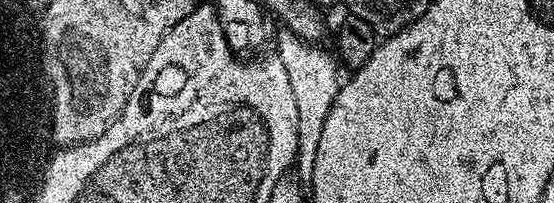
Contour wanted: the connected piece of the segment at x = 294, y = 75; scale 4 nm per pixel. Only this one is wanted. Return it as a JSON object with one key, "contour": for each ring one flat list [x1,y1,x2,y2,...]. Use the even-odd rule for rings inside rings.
{"contour":[[285,29,276,36,275,44,277,43,277,47,275,47,275,54,281,58,283,61,283,69,287,69,287,78,291,81,291,94,295,97,295,109,299,113,297,118,297,123,295,124,295,129,297,130,297,158,295,160,295,171,298,176,302,180,309,181,313,178,313,166,315,165,315,152,319,149,319,137,323,137,323,124,327,122,327,113,331,113,331,105,335,105,335,97,337,96,337,88,339,86,339,78,337,79,337,69,333,65,334,56,324,51,323,48,317,47,321,45,314,45,308,39,301,39,300,36,294,35,292,31]]}

